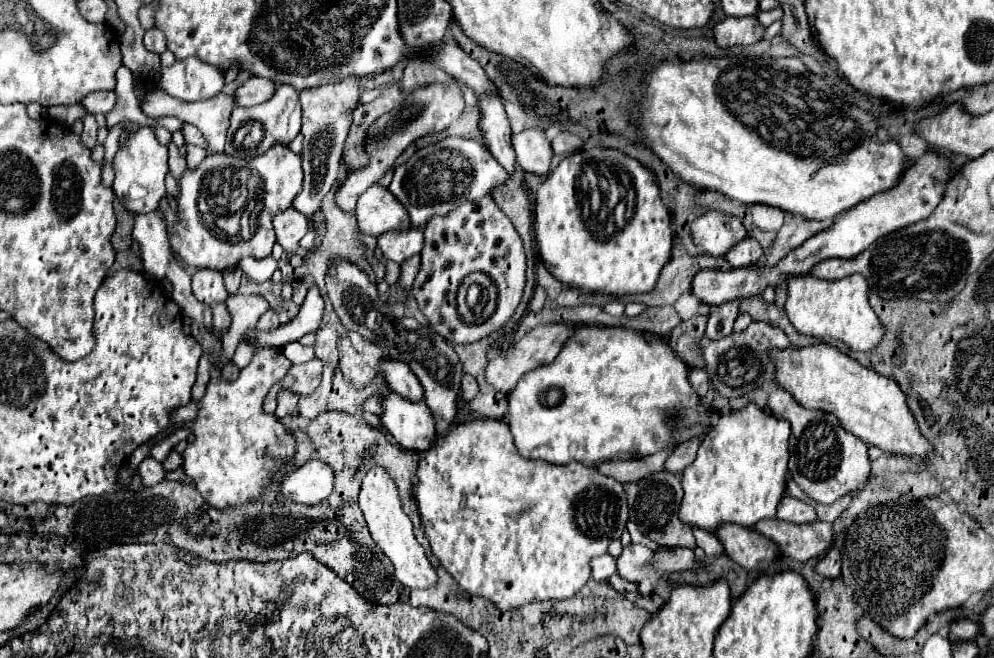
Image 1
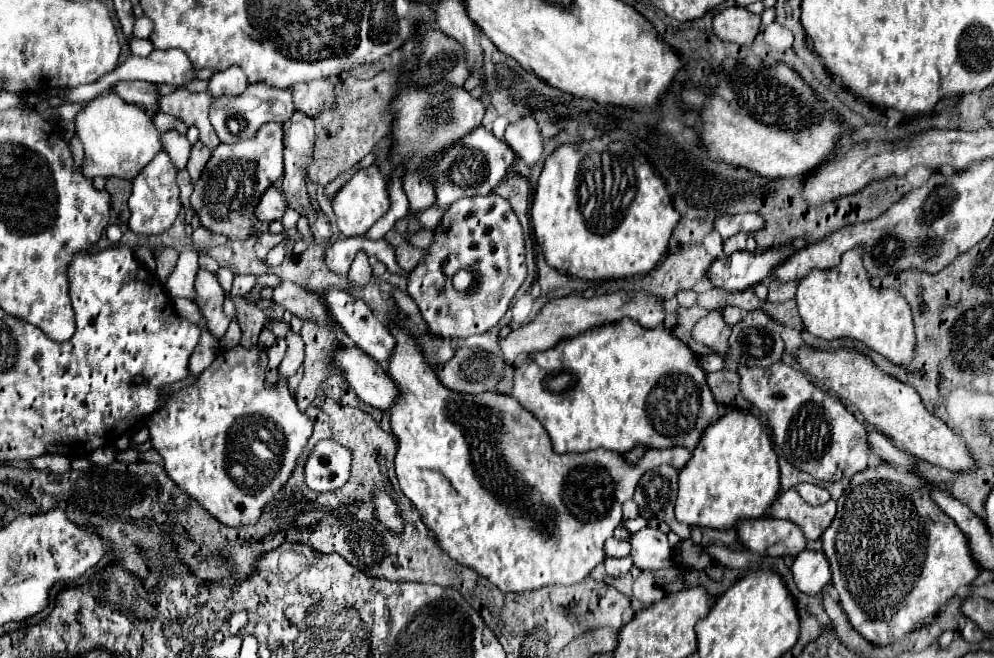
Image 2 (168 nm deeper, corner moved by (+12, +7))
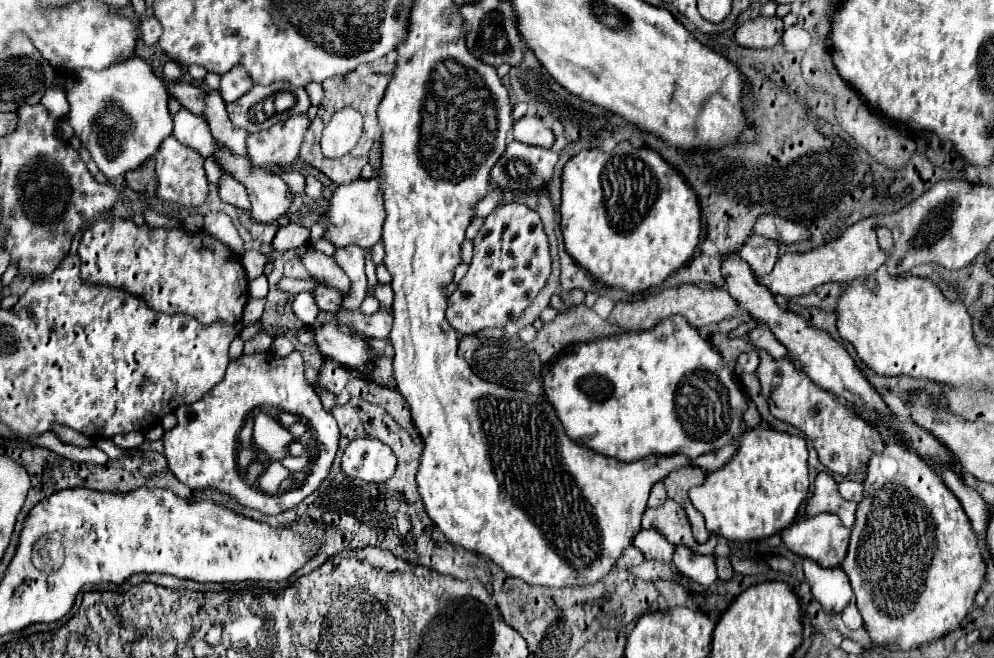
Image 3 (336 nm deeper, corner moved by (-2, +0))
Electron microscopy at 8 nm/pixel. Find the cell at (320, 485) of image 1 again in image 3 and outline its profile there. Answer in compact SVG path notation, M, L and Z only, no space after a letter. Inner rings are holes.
M354 439L342 455L342 471L348 479L384 483L396 471L396 455L378 439Z

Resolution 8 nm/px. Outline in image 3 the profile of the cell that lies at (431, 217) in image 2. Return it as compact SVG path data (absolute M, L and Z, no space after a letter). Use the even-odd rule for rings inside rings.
M492 189L480 203L478 203L478 213L476 217L488 217L496 207L500 207L504 203L504 195L500 189Z

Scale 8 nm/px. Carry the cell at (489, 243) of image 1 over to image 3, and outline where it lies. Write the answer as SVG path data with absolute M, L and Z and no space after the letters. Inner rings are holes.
M506 203L494 209L474 239L474 259L470 271L450 295L446 309L448 323L460 333L478 333L482 329L506 327L508 321L534 301L550 275L550 247L540 215L526 205Z

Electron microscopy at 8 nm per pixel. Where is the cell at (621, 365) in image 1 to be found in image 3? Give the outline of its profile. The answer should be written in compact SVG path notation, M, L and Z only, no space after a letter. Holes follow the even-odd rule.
M680 315L668 317L668 319L660 321L654 329L648 329L648 331L630 331L630 333L612 335L612 337L606 337L606 339L578 343L574 353L560 357L554 363L554 367L544 375L544 391L546 391L546 399L552 401L564 429L568 431L568 435L574 441L578 441L578 443L582 443L582 445L586 445L586 447L590 447L598 453L604 453L608 457L616 457L620 461L638 461L638 459L648 457L648 455L678 455L678 453L692 461L692 459L696 459L704 453L712 453L712 451L728 445L730 441L740 437L740 433L746 431L746 425L744 425L744 411L748 409L746 391L742 389L740 381L738 381L738 387L736 387L736 375L724 365L724 359L720 357L720 353L716 353L714 345L708 339L704 339L700 335L700 331L686 321L686 317L680 317Z

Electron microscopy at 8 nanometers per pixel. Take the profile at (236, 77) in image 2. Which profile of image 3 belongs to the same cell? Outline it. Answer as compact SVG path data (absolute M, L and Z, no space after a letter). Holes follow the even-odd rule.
M242 65L232 67L228 73L222 75L222 83L220 83L220 95L224 97L226 103L236 101L236 97L240 97L242 93L246 93L252 87L252 79L246 73L246 69Z

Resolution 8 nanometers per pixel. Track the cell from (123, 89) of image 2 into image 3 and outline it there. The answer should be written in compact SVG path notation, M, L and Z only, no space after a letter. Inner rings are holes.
M174 81L168 85L170 95L174 95L182 107L186 107L188 111L192 111L194 115L202 115L204 113L204 97L208 95L202 87L194 85L194 83L184 83L184 81Z

